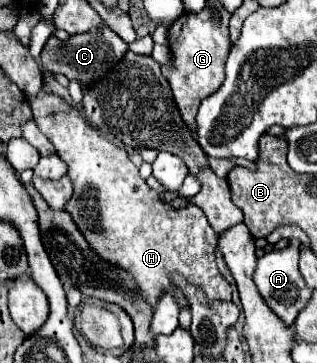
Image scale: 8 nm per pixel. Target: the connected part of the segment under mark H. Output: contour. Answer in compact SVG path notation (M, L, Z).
M41 90L29 104L37 126L41 126L69 168L67 176L73 184L73 196L65 204L65 210L101 260L129 272L141 296L151 306L169 292L175 296L179 308L189 308L187 296L171 280L173 274L181 274L189 284L201 288L209 302L231 300L231 286L219 274L213 256L217 250L217 232L209 226L201 208L187 206L185 210L173 210L169 204L163 204L159 192L151 190L139 176L139 168L131 162L129 154L99 136L99 132L57 94Z

